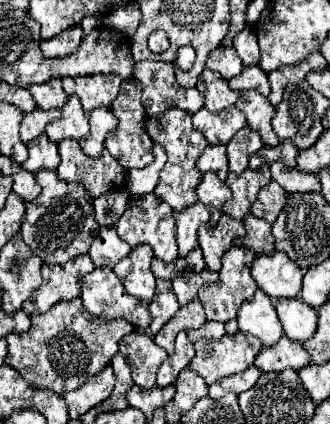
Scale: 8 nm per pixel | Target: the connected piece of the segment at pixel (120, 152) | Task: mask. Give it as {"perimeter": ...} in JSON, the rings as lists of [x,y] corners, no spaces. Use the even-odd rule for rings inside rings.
{"perimeter":[[[130,78],[126,82],[122,82],[120,92],[116,96],[116,100],[112,102],[112,112],[118,118],[118,126],[108,134],[104,146],[106,150],[120,162],[122,168],[132,170],[132,168],[140,168],[142,164],[150,164],[154,160],[152,156],[152,140],[146,136],[144,128],[144,106],[140,102],[142,98],[142,86],[136,78]]]}

